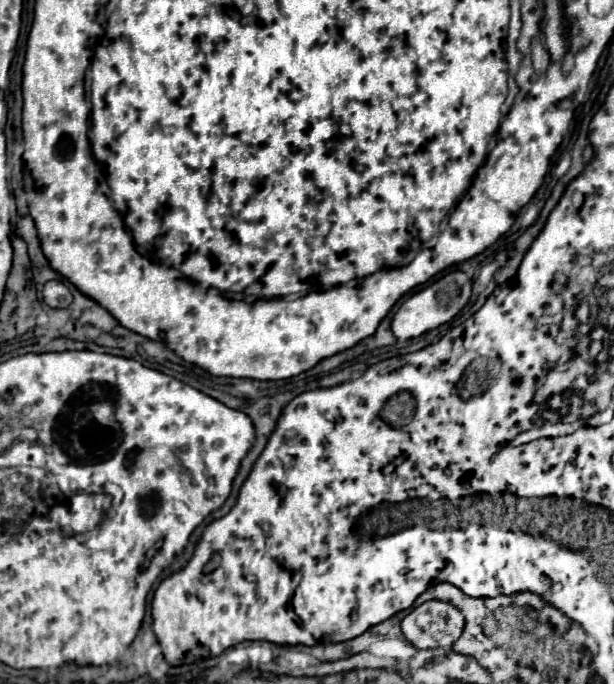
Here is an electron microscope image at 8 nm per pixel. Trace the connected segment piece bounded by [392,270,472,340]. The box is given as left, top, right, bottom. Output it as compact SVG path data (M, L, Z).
M456 270L456 272L442 276L434 284L426 286L424 290L414 292L408 300L404 300L400 304L400 308L392 316L394 318L394 330L392 330L394 336L398 340L410 340L410 338L416 338L428 330L438 328L440 324L451 322L456 314L459 314L460 310L466 306L466 302L470 298L470 290L472 290L472 280L464 272Z

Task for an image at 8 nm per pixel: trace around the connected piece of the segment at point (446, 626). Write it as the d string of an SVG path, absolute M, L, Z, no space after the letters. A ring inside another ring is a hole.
M428 600L402 620L404 636L418 648L448 650L462 634L464 618L448 602Z

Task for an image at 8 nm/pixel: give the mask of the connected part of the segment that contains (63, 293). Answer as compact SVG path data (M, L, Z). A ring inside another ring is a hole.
M46 282L44 290L42 290L42 296L44 296L44 302L50 306L50 308L66 308L70 306L72 302L72 294L70 290L62 284L62 282Z

